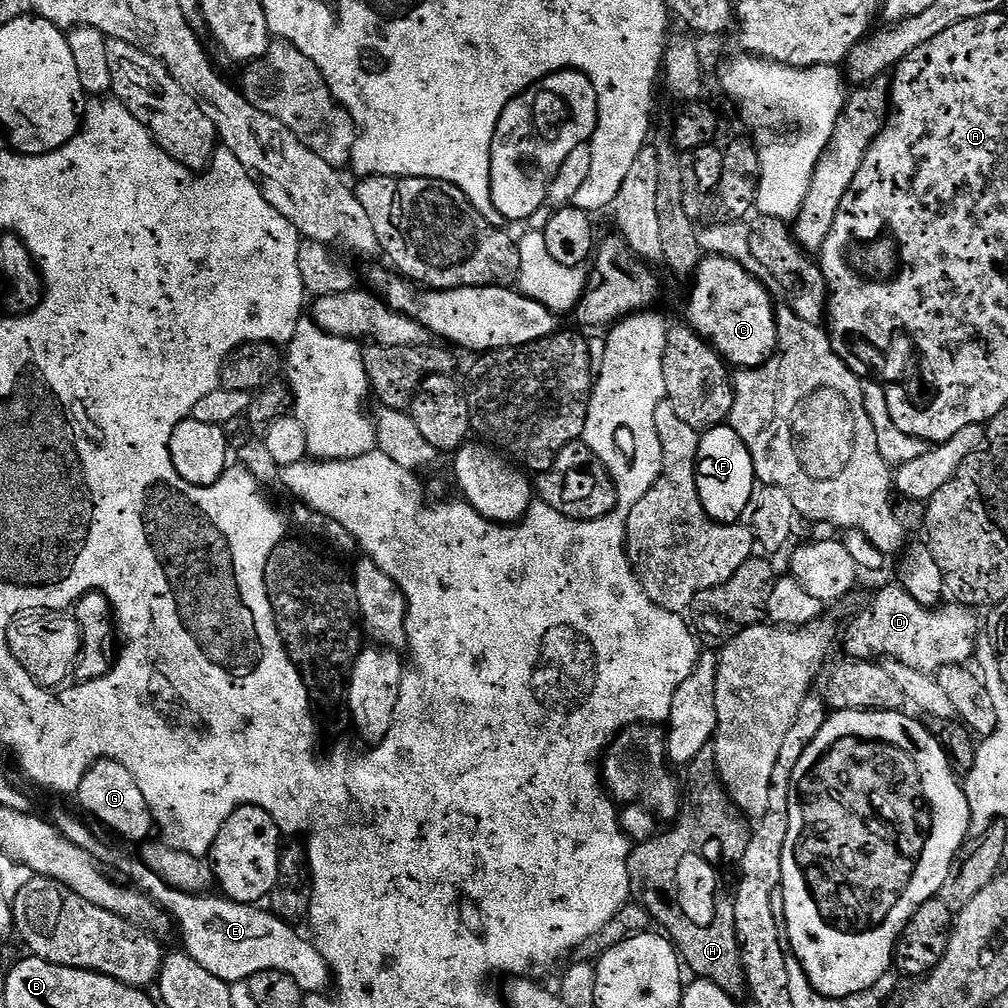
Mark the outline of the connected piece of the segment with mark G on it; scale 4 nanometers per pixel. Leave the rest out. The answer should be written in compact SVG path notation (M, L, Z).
M100 760L82 778L82 786L74 793L75 799L80 799L80 804L100 824L105 824L112 832L117 832L124 840L138 840L144 842L154 832L152 811L146 806L146 798L138 782L134 782L134 774L126 770L126 766L113 760Z

